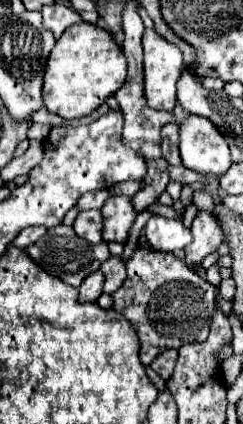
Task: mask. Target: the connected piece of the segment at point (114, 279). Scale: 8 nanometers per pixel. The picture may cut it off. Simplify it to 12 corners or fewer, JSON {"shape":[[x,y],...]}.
{"shape":[[109,256],[101,270],[107,294],[127,278],[123,256]]}

